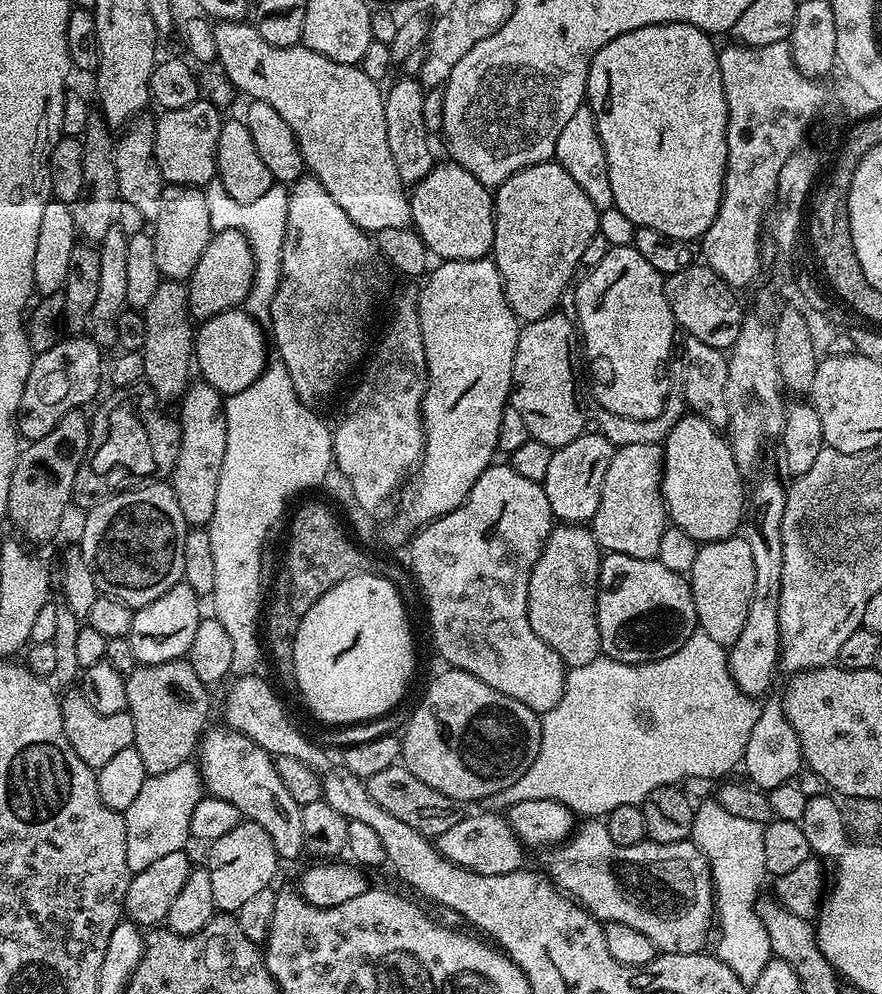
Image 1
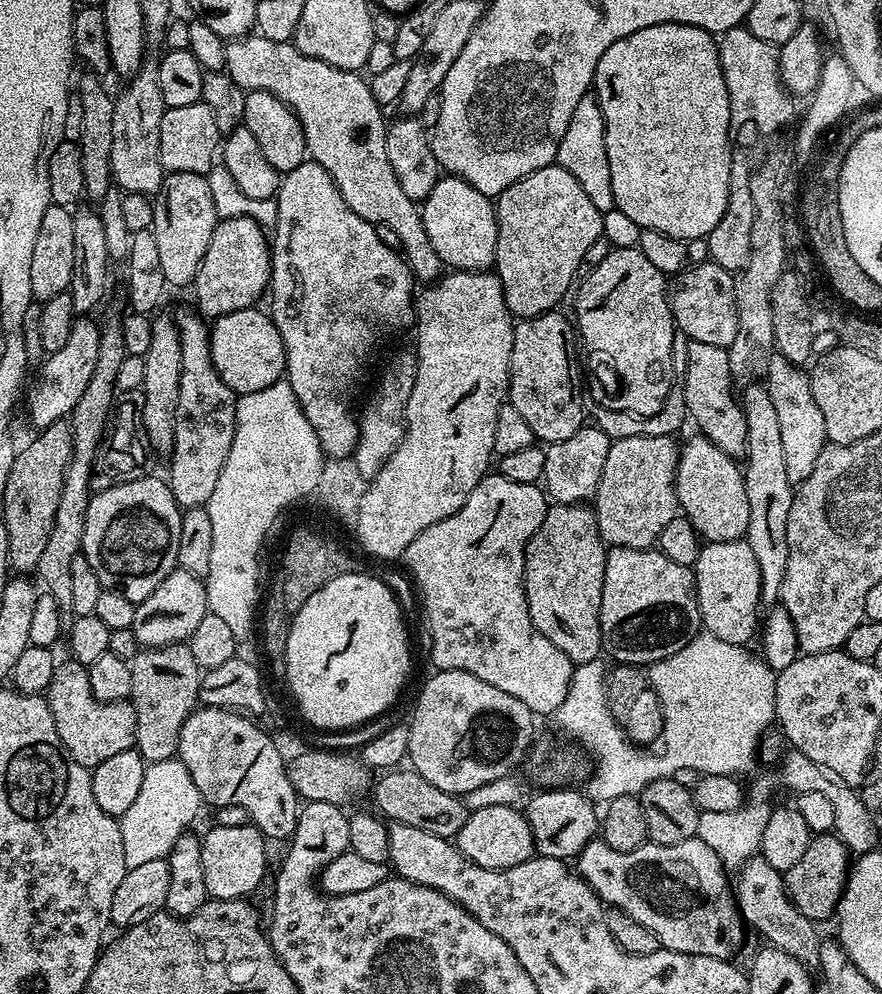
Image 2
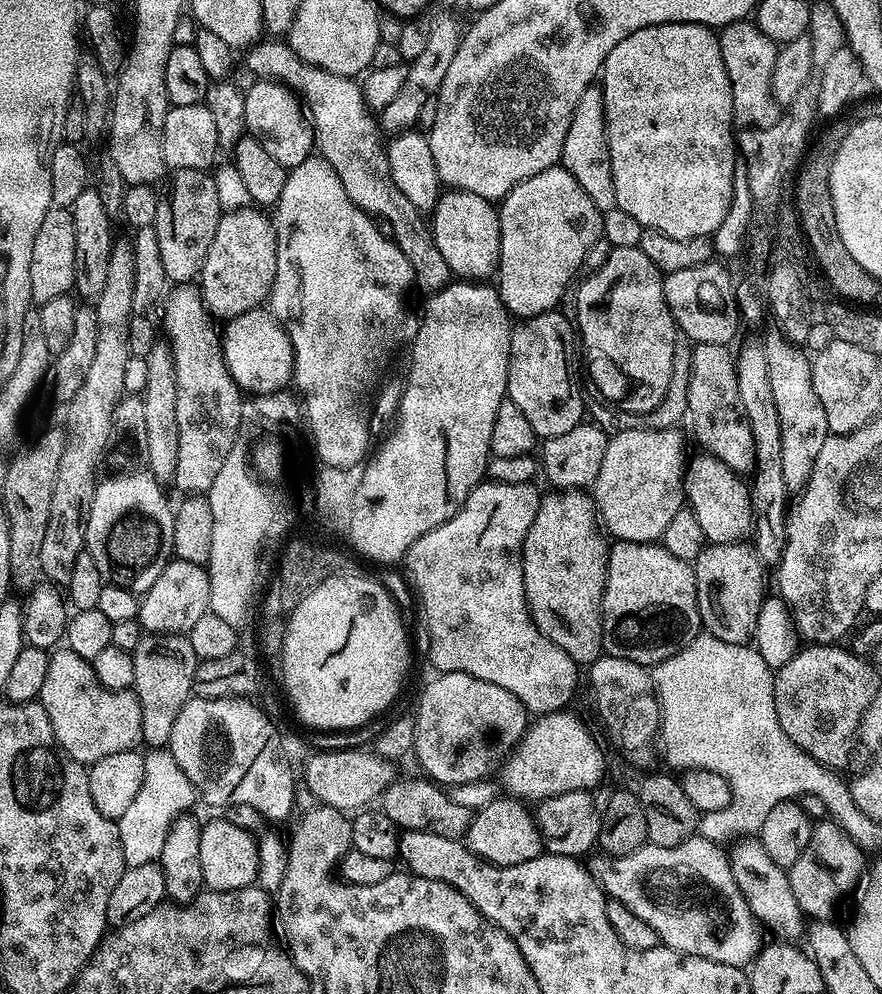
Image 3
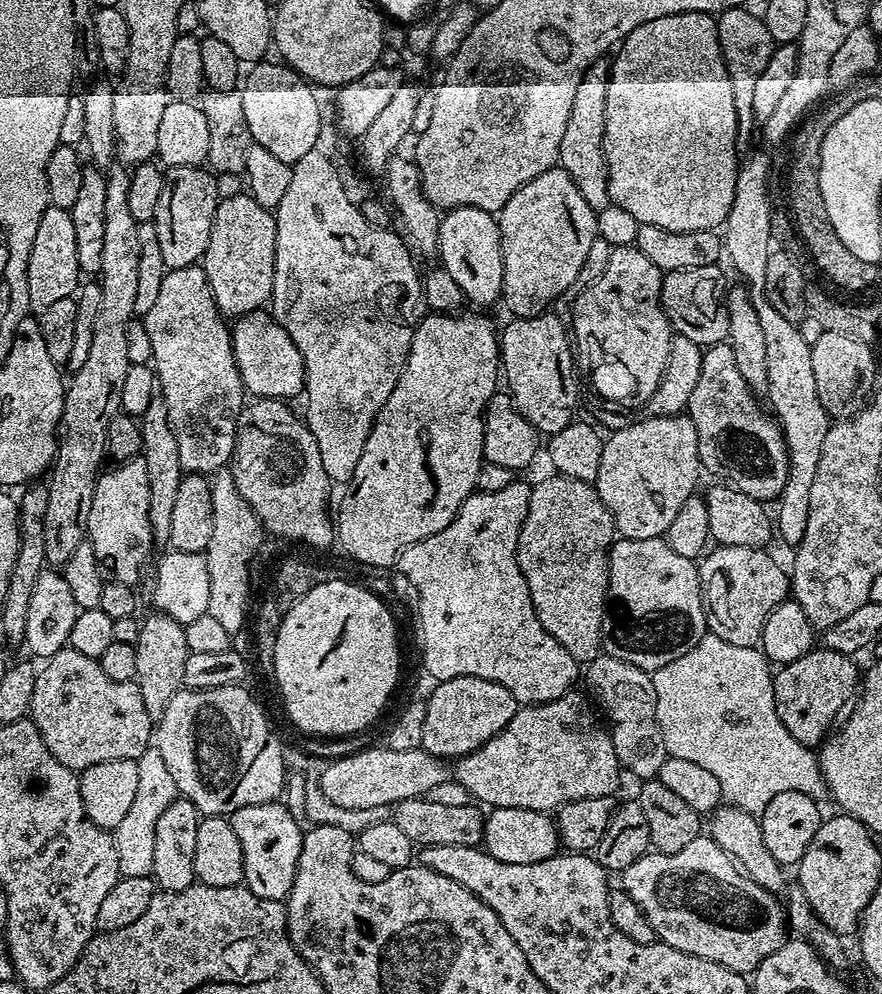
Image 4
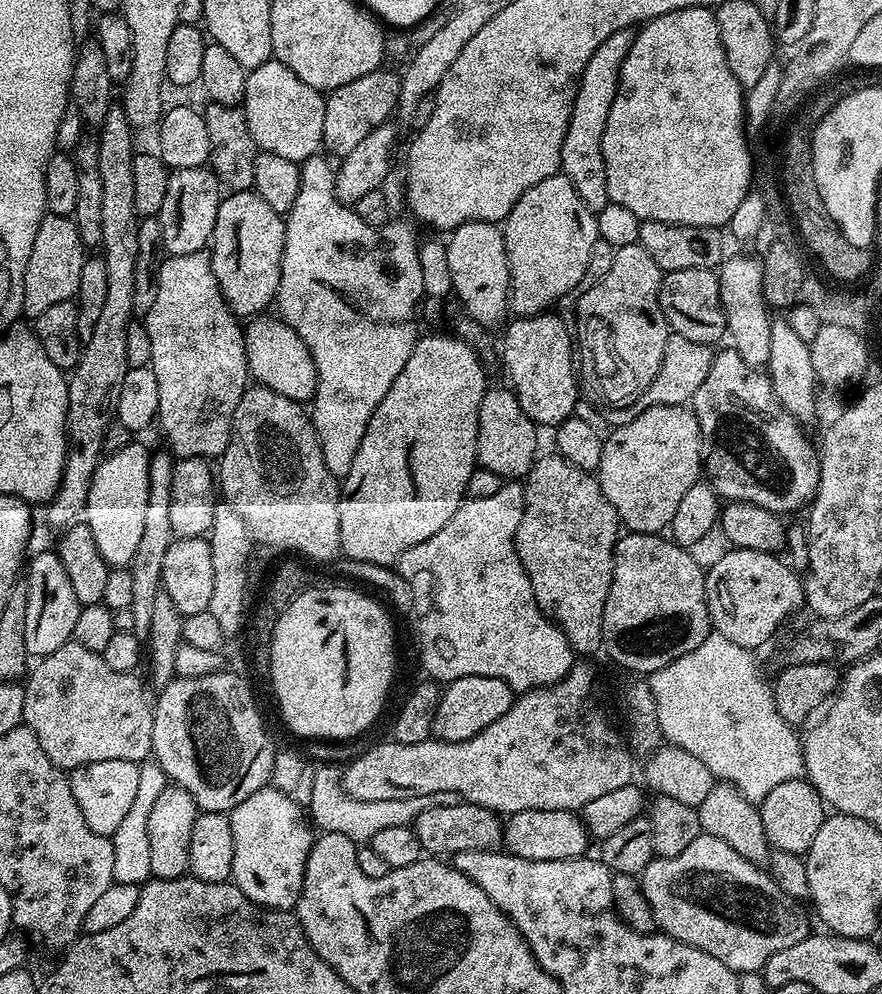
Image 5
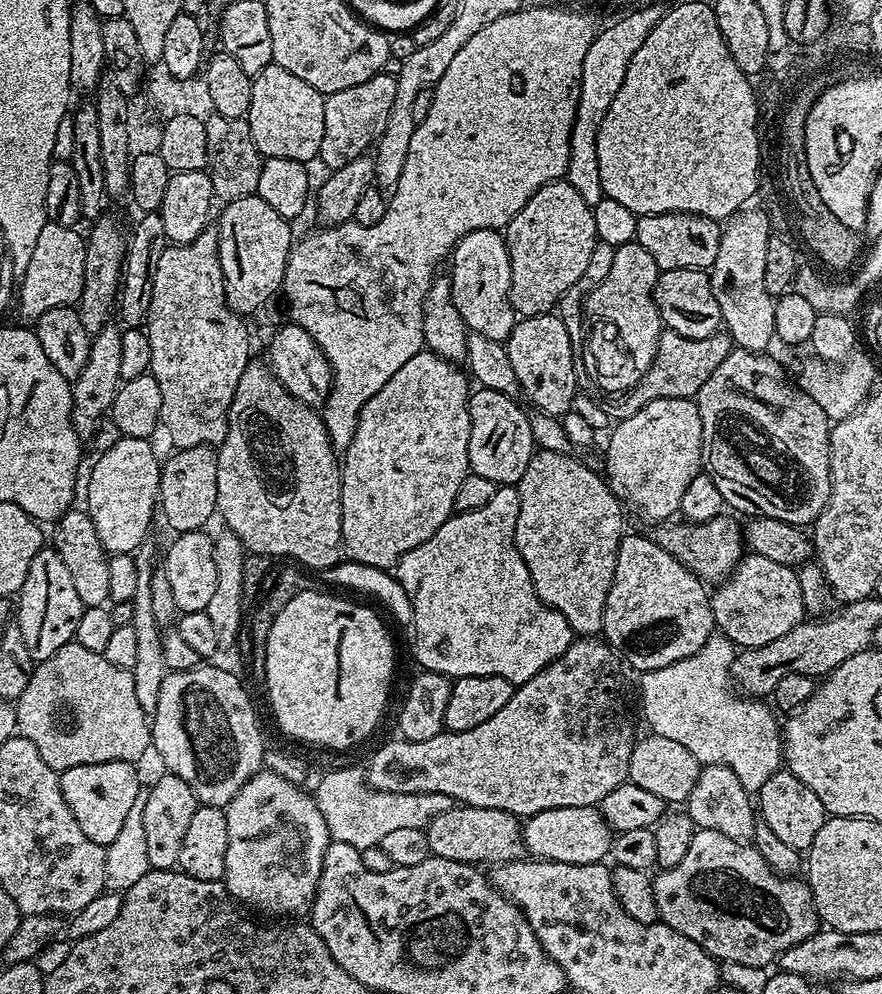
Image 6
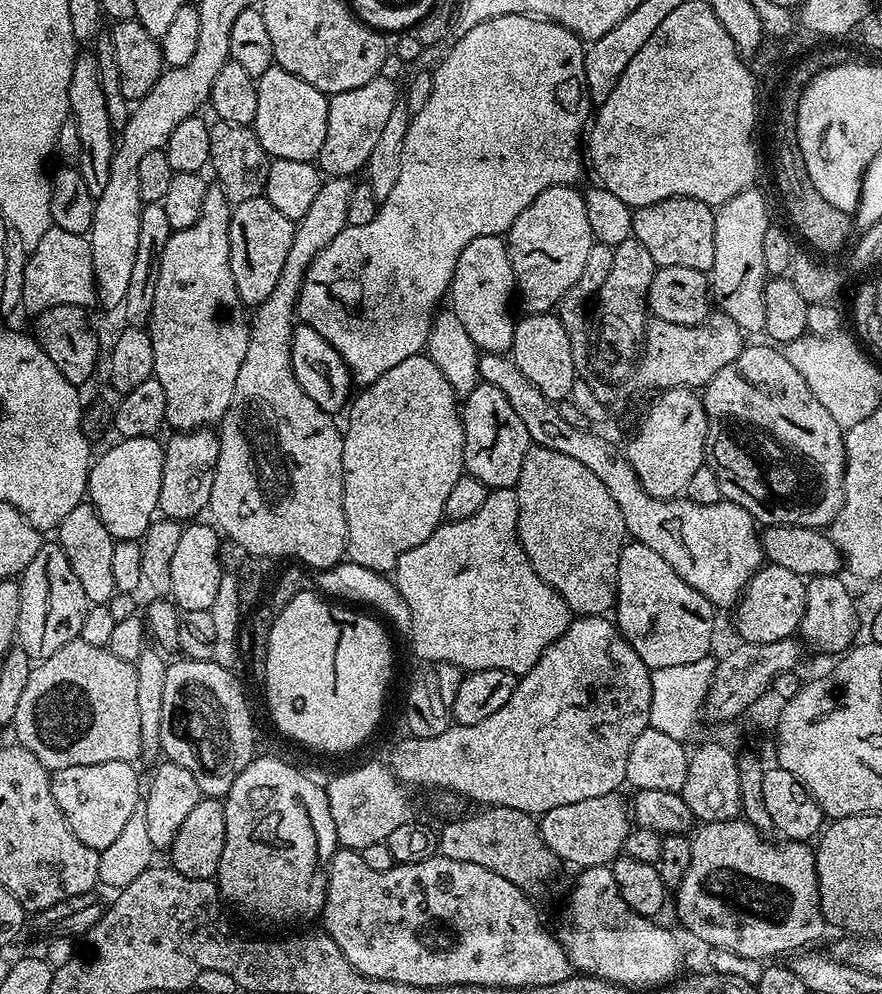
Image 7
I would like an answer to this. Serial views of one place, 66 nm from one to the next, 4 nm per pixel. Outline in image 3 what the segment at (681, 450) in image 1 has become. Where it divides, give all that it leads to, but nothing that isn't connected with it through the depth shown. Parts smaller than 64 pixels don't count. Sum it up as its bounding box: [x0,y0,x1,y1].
[686,454,754,544]

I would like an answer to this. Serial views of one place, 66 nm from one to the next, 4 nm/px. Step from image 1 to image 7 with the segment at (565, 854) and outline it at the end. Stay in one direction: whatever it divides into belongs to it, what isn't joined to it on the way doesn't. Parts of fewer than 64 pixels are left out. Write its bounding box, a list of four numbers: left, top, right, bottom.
[675,818,826,962]

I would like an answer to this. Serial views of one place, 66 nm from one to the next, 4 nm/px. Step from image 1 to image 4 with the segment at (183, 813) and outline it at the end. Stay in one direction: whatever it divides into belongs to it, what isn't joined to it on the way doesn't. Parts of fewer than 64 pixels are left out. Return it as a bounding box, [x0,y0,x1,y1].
[114,746,178,877]

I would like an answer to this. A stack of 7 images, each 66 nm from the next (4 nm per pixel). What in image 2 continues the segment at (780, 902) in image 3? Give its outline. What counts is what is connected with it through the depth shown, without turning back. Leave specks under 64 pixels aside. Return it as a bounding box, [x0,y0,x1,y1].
[734,854,820,966]

